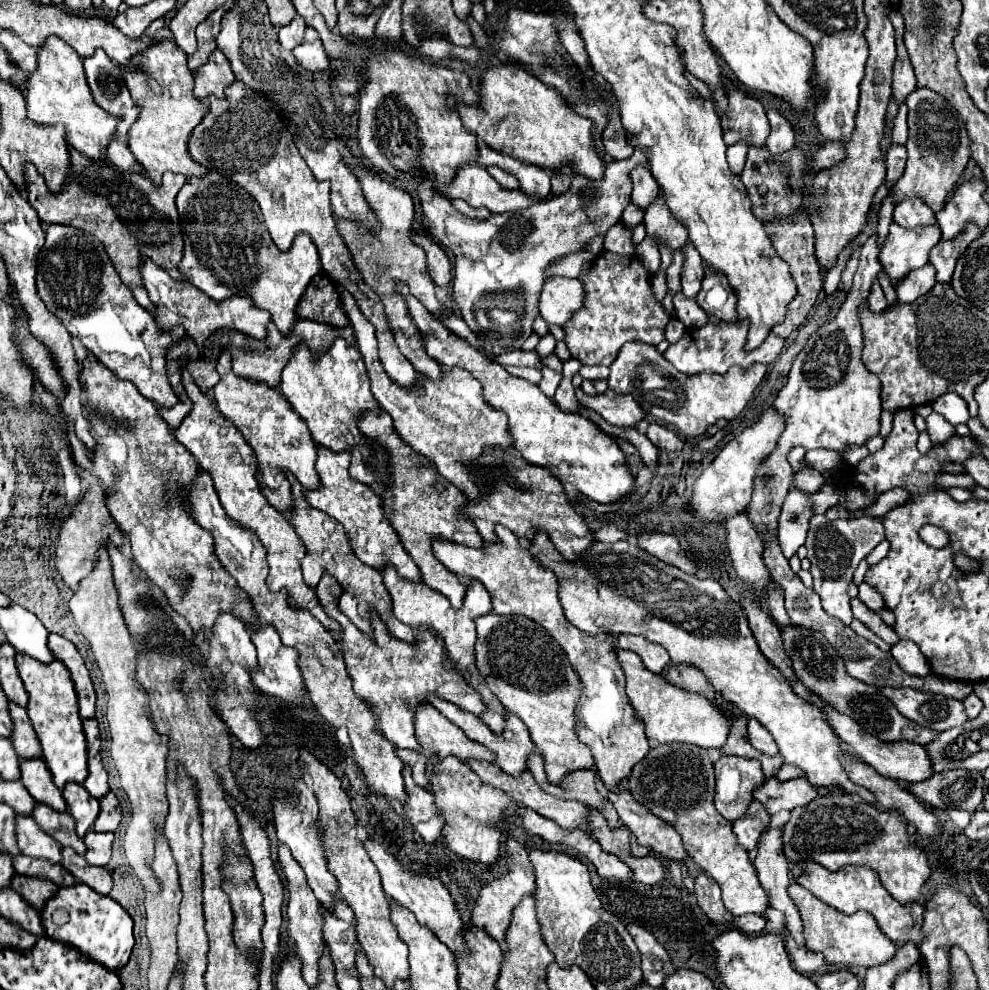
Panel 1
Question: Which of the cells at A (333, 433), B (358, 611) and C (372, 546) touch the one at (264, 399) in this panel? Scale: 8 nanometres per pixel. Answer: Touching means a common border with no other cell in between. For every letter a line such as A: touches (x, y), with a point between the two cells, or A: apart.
A: touches (298, 414)
B: touches (290, 486)
C: touches (315, 471)

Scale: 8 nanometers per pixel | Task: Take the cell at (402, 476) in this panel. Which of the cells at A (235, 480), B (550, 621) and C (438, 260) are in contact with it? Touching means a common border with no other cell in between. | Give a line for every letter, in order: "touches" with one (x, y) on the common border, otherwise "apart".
A: apart
B: touches (451, 541)
C: apart

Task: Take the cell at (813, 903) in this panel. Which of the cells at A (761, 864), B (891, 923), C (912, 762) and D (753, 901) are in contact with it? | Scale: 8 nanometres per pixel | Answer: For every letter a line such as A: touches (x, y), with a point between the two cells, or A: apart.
A: touches (798, 912)
B: touches (847, 912)
C: apart
D: apart

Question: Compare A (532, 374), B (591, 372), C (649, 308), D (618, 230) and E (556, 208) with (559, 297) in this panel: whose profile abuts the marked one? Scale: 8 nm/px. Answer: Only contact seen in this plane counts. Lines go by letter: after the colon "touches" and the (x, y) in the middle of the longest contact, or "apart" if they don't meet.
A: apart
B: apart
C: touches (579, 306)
D: apart
E: touches (538, 296)

